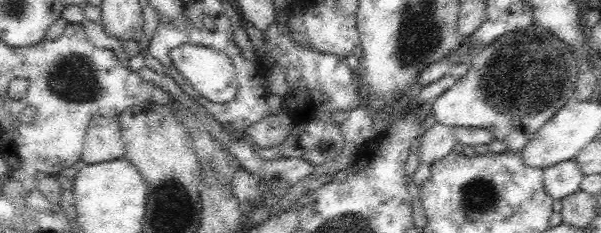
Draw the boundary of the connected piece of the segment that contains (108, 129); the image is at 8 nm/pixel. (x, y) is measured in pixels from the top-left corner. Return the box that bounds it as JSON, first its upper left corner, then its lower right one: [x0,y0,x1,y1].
[81,114,125,164]

